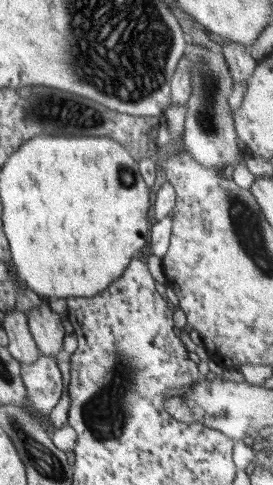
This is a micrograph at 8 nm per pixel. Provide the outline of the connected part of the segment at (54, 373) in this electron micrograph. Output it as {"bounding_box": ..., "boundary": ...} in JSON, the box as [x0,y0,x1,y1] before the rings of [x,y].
{"bounding_box":[21,354,62,416],"boundary":[[[42,354],[30,365],[21,363],[22,381],[28,392],[28,401],[32,409],[48,416],[58,405],[62,397],[62,374],[55,358]]]}

